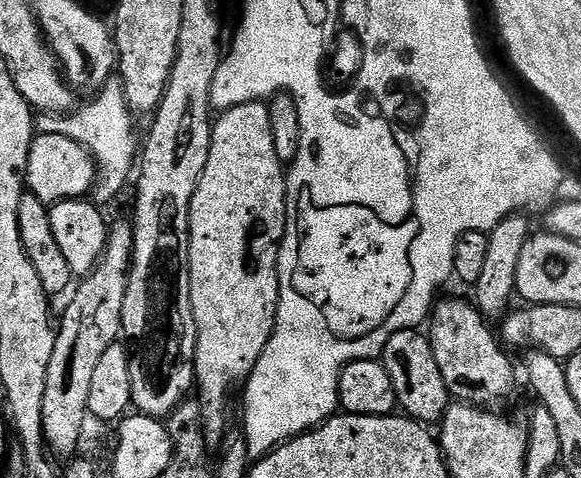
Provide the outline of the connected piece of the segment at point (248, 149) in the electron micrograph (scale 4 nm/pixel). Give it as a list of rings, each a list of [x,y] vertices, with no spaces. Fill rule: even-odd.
[[[244,103],[225,110],[219,117],[222,118],[213,122],[210,131],[210,154],[208,163],[204,163],[204,175],[200,175],[196,195],[190,200],[188,247],[190,298],[198,332],[194,356],[196,397],[202,407],[202,431],[211,447],[225,442],[230,396],[245,386],[274,333],[280,295],[278,252],[286,234],[286,173],[284,162],[276,155],[276,143],[272,143],[269,104]]]

